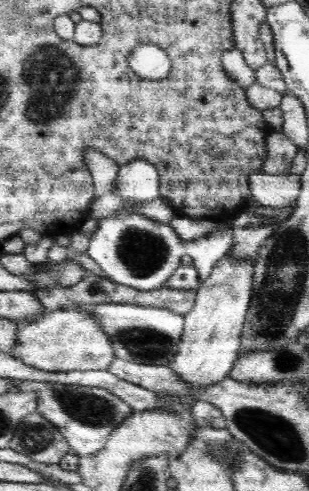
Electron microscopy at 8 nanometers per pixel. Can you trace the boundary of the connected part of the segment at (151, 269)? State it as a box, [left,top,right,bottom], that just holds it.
[87,212,235,291]

